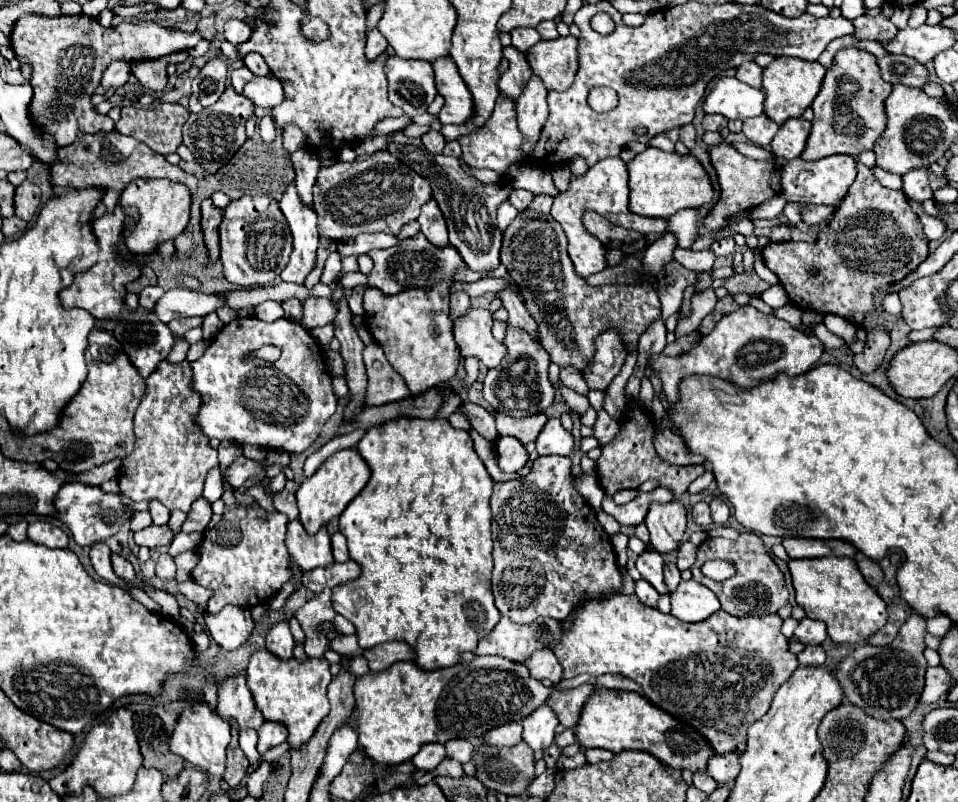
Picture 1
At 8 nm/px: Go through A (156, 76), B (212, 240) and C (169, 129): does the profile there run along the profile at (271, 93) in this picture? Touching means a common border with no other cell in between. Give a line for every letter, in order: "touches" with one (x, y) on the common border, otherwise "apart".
A: apart
B: apart
C: apart

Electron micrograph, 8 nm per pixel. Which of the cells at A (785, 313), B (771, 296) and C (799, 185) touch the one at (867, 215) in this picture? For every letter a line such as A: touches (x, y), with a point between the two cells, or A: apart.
A: touches (796, 306)
B: touches (785, 291)
C: touches (851, 183)

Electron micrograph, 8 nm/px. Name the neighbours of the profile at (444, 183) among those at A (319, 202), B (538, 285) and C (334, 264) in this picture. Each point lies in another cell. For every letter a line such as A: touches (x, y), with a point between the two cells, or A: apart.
A: touches (414, 170)
B: touches (500, 248)
C: apart

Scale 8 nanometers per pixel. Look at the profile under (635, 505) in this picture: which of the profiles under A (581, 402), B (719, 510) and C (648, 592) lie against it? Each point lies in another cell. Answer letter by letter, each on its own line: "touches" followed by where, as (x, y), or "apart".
A: apart
B: apart
C: apart

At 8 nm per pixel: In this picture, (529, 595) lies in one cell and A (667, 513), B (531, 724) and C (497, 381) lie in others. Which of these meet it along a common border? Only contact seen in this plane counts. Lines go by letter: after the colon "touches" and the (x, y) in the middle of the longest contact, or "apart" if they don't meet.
A: apart
B: apart
C: apart

